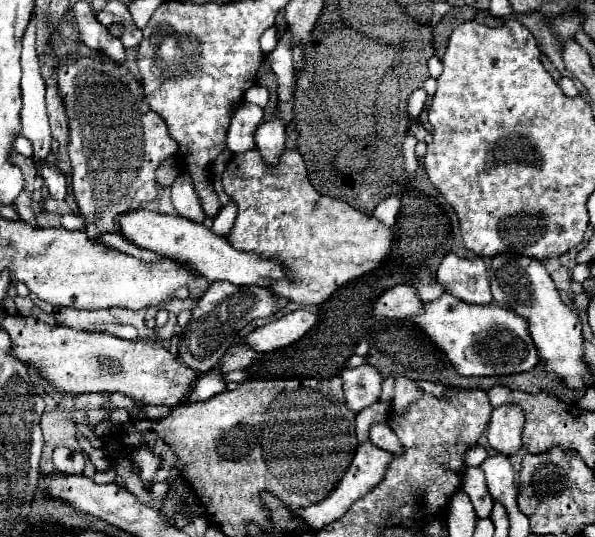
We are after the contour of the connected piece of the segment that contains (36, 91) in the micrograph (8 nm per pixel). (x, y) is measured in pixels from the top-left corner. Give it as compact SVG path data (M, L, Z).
M35 16L31 18L25 36L23 36L23 52L21 52L21 96L23 96L23 108L21 108L21 134L33 144L33 156L45 159L51 154L52 134L46 109L46 86L39 68L39 58L35 52Z

